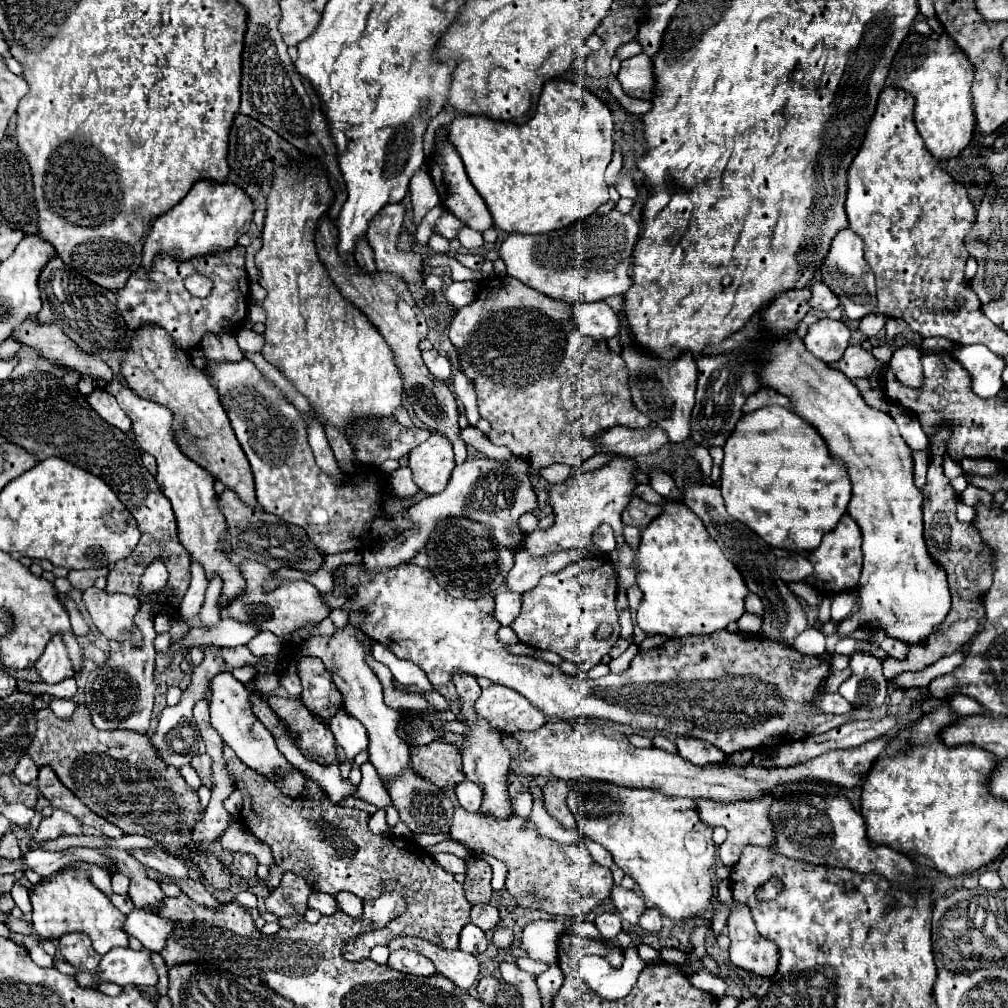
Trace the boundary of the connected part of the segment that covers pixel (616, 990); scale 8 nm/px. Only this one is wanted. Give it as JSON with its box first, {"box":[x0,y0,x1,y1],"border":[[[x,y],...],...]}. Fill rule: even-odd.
{"box":[579,946,645,1000],"border":[[[630,946],[624,950],[621,968],[613,968],[601,956],[583,956],[579,962],[579,976],[605,1000],[619,1000],[629,994],[637,982],[645,962],[639,958],[638,948]]]}

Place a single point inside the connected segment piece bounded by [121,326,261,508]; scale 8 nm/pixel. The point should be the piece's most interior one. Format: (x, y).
(156, 369)

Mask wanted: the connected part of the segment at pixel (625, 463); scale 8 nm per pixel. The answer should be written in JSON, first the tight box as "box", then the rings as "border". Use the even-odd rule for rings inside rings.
{"box":[527,458,639,556],"border":[[[615,458],[605,466],[593,472],[581,472],[575,478],[567,478],[561,484],[551,484],[549,488],[549,504],[555,512],[555,524],[549,530],[535,530],[527,536],[527,552],[531,556],[543,556],[555,550],[569,550],[569,548],[587,548],[591,544],[591,532],[601,524],[609,522],[613,526],[616,548],[625,544],[623,540],[623,522],[621,512],[627,508],[631,494],[637,486],[635,474],[639,472],[637,462],[629,458]]]}

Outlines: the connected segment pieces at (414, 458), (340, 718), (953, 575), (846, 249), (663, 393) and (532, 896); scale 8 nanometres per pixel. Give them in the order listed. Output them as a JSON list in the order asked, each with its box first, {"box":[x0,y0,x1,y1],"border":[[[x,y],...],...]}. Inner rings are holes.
[{"box":[409,432,455,494],"border":[[[433,432],[429,440],[409,452],[409,468],[425,494],[437,494],[447,486],[455,468],[453,446],[441,432]]]},{"box":[329,710,369,778],"border":[[[339,710],[337,716],[331,718],[329,728],[335,734],[337,744],[343,748],[343,752],[347,756],[346,761],[340,763],[339,767],[342,776],[348,778],[355,756],[365,752],[369,746],[369,734],[367,734],[365,726],[357,718],[349,716],[345,710]]]},{"box":[923,424,993,630],"border":[[[941,424],[941,428],[933,428],[933,440],[929,442],[931,464],[927,472],[927,482],[923,488],[923,522],[925,522],[925,540],[929,554],[947,570],[949,590],[951,590],[951,610],[939,630],[947,628],[949,624],[965,618],[981,620],[985,616],[985,608],[981,604],[983,594],[989,590],[993,582],[993,550],[983,542],[981,534],[973,524],[963,524],[957,520],[955,510],[961,502],[959,494],[951,486],[951,480],[943,472],[943,458],[945,458],[945,440],[949,440],[949,424]]]},{"box":[821,228,877,320],"border":[[[849,228],[841,230],[833,238],[833,244],[829,248],[829,256],[825,258],[825,262],[821,266],[821,278],[833,292],[837,292],[837,298],[841,300],[847,318],[861,320],[861,318],[865,318],[877,310],[875,276],[873,276],[873,272],[865,260],[861,238],[857,234],[853,234]]]},{"box":[621,330,697,442],"border":[[[621,330],[621,344],[623,344],[623,360],[629,370],[629,386],[631,386],[631,398],[635,406],[651,418],[657,426],[661,426],[671,442],[685,442],[691,438],[691,410],[695,404],[695,384],[697,384],[697,366],[693,354],[685,352],[677,358],[671,366],[661,366],[653,358],[641,354],[641,350],[635,348],[633,338],[627,330]]]},{"box":[441,786,613,916],"border":[[[445,786],[441,790],[455,806],[449,836],[479,854],[489,854],[503,860],[508,868],[505,888],[521,908],[545,910],[559,916],[585,916],[595,906],[609,900],[609,890],[613,886],[611,870],[593,862],[587,848],[581,848],[577,844],[563,846],[551,842],[549,838],[539,836],[535,828],[519,816],[513,816],[509,820],[495,820],[481,812],[471,814],[461,808],[461,804],[457,804],[455,786]]]}]

